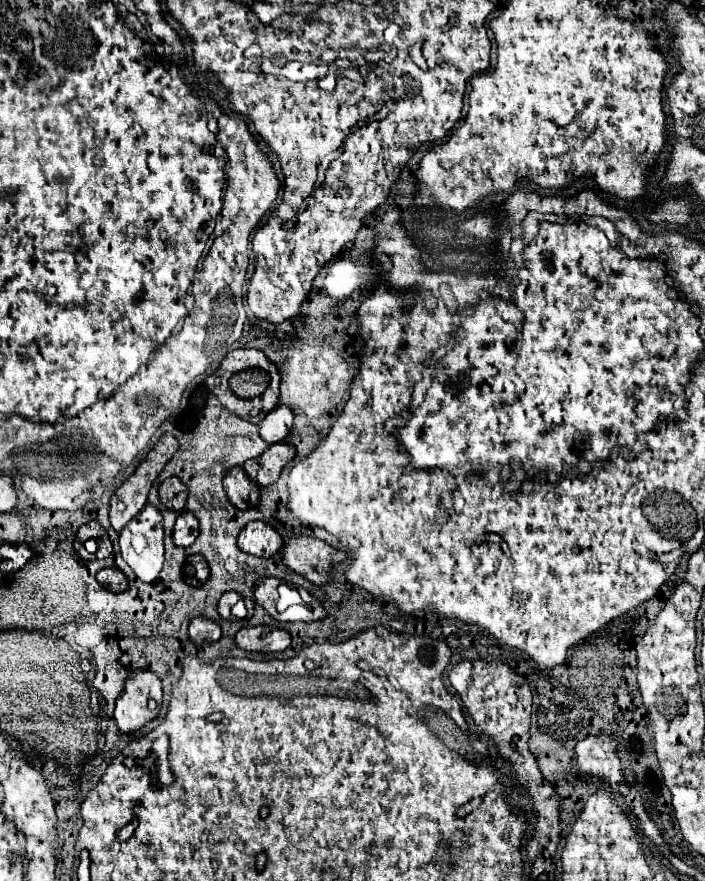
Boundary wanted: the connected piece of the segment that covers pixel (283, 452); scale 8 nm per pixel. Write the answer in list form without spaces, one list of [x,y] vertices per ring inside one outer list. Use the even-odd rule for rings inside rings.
[[[274,443],[262,455],[258,455],[254,459],[248,459],[242,465],[242,469],[246,471],[246,475],[254,483],[266,487],[266,485],[276,483],[282,467],[294,457],[294,453],[296,453],[294,447],[290,447],[286,443]]]

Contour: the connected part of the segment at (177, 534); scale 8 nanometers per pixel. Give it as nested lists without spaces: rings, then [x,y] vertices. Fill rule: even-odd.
[[[182,511],[176,519],[172,541],[176,547],[188,547],[198,535],[198,519],[190,511]]]

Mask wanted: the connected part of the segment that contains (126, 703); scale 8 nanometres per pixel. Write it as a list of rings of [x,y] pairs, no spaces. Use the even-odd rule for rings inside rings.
[[[146,669],[134,671],[126,681],[124,693],[116,701],[114,719],[118,731],[130,735],[142,729],[146,723],[156,719],[156,715],[160,713],[160,703],[162,703],[160,679]],[[150,701],[154,701],[156,707],[150,709],[148,707]]]

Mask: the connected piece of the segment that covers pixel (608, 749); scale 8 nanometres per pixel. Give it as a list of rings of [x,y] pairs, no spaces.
[[[606,733],[588,737],[576,745],[576,769],[604,783],[624,781],[620,759],[614,759],[612,737]]]

